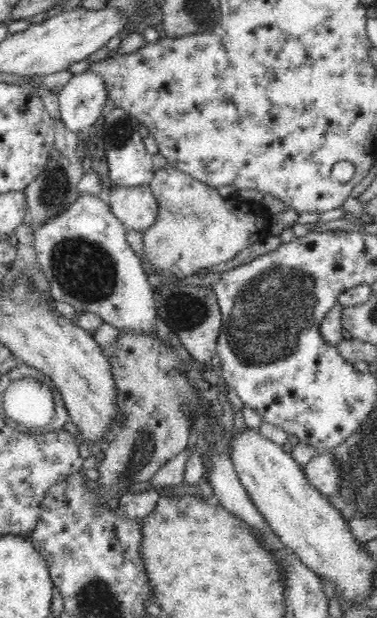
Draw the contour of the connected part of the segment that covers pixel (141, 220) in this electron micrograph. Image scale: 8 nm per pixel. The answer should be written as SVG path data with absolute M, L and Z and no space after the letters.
M112 184L108 197L111 210L126 232L146 231L158 219L158 201L148 184L138 187Z

